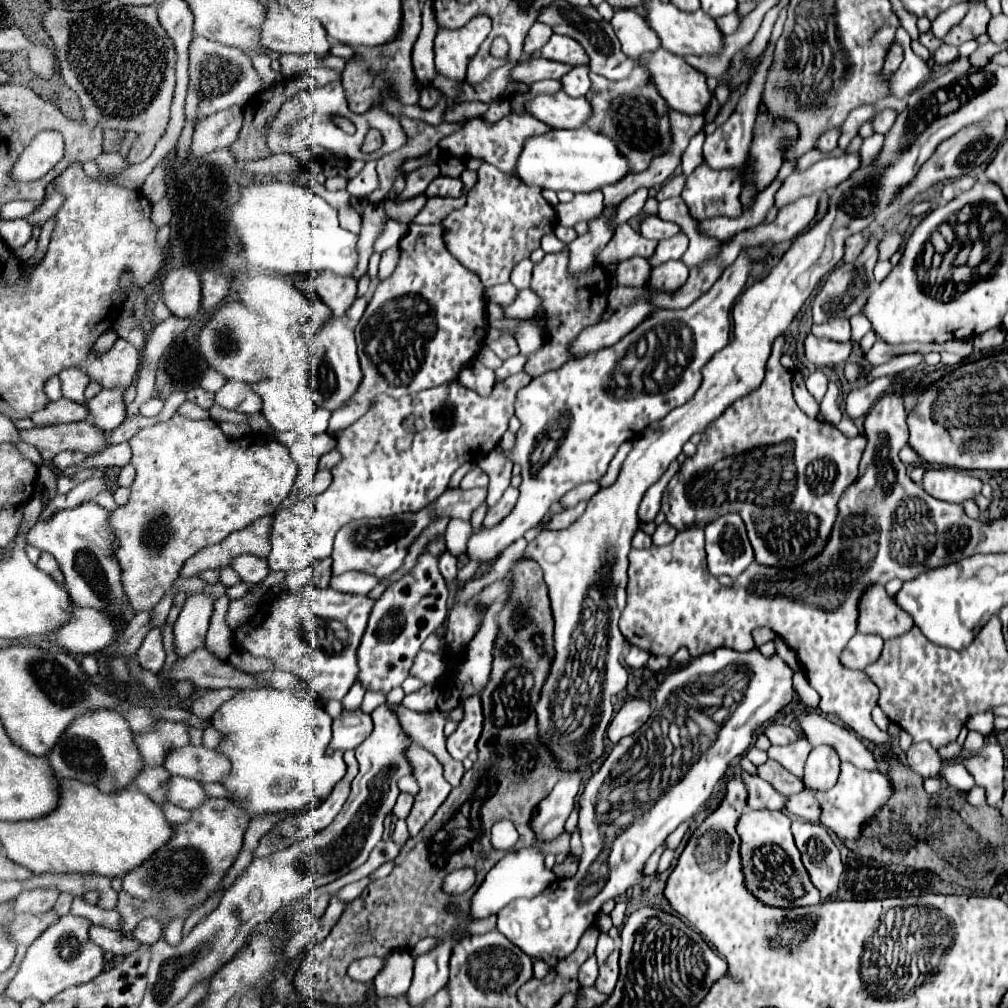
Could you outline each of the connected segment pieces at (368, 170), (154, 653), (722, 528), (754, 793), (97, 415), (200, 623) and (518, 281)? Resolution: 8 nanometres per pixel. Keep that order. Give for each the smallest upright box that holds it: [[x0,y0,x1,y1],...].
[[346,160,378,196],[138,628,166,672],[706,514,754,578],[740,772,784,810],[86,388,126,434],[174,588,216,658],[510,258,532,288]]

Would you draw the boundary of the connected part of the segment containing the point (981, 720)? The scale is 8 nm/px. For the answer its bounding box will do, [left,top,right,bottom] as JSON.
[966,712,994,734]

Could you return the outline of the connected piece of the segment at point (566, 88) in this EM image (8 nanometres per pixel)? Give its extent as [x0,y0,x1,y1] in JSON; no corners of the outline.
[560,66,590,98]

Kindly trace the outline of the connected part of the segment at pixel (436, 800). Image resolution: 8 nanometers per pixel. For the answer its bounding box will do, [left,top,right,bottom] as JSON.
[406,744,452,836]

